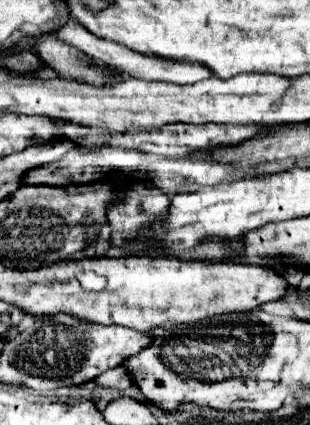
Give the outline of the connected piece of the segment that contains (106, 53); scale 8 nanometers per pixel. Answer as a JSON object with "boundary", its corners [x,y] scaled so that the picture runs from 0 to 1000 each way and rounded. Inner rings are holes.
{"boundary":[[[226,45],[200,68],[181,73],[181,92],[200,96],[200,101],[232,106],[239,115],[265,120],[271,129],[290,129],[310,144],[329,144],[329,148],[342,148],[355,158],[374,158],[381,167],[394,167],[419,181],[465,186],[465,191],[535,191],[535,195],[568,195],[568,200],[619,200],[619,195],[639,195],[652,186],[684,181],[684,167],[671,158],[652,158],[652,148],[632,148],[632,144],[548,144],[548,139],[523,139],[523,134],[497,134],[497,129],[439,125],[413,111],[394,111],[387,101],[342,96],[342,92],[323,92],[323,87],[297,82],[284,68],[271,68],[239,45]]]}

